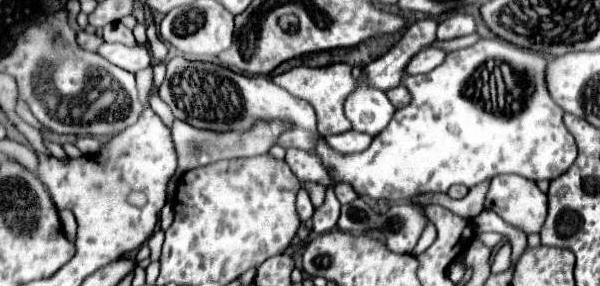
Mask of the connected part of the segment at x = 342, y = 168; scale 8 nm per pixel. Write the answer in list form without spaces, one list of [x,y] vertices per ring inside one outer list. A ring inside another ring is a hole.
[[[499,37],[481,39],[471,47],[447,53],[445,61],[433,71],[415,75],[415,77],[407,77],[403,85],[411,93],[411,103],[395,111],[391,125],[387,125],[387,129],[383,129],[383,133],[379,133],[373,139],[369,149],[361,153],[341,155],[341,153],[335,153],[335,149],[331,149],[323,137],[319,137],[319,141],[315,143],[315,155],[321,159],[333,183],[327,185],[325,203],[313,215],[313,231],[322,234],[335,227],[337,217],[339,217],[335,185],[345,183],[345,181],[351,181],[351,185],[354,185],[354,190],[359,195],[371,197],[375,201],[401,201],[401,199],[407,201],[413,195],[421,195],[421,193],[447,193],[449,187],[455,183],[473,187],[501,173],[517,173],[531,181],[541,181],[541,179],[551,181],[563,175],[577,157],[577,145],[575,145],[573,135],[563,125],[563,109],[555,105],[555,101],[545,89],[545,65],[547,65],[547,57],[543,57],[541,53],[511,45],[507,41],[501,41]],[[491,59],[505,61],[515,73],[525,77],[527,85],[533,87],[533,93],[523,99],[523,107],[517,113],[505,115],[505,113],[487,111],[481,97],[467,89],[467,81],[471,79],[475,69]]]

